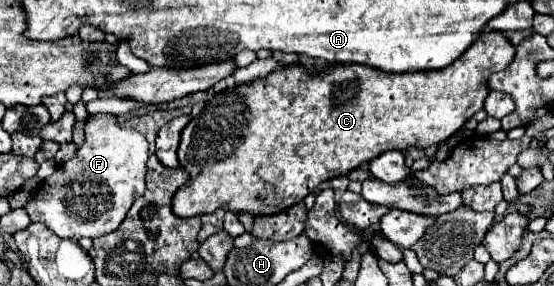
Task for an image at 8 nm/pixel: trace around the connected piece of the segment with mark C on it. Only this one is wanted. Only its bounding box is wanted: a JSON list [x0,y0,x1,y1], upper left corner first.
[172,30,516,218]

